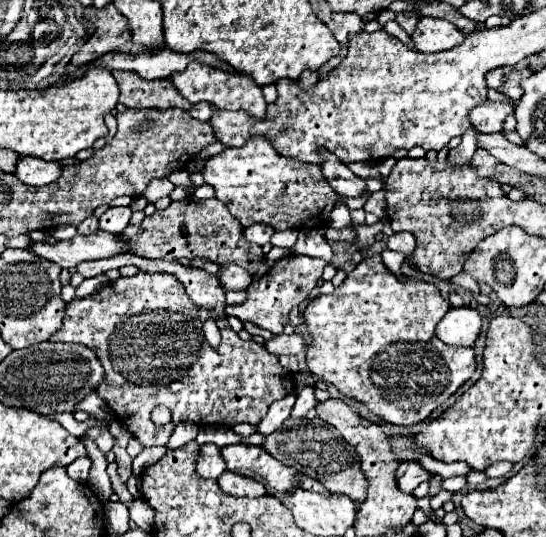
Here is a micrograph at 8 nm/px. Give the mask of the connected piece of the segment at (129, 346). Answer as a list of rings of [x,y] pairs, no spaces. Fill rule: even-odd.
[[[140,271],[134,277],[120,277],[118,281],[108,283],[84,299],[72,299],[66,303],[64,323],[60,331],[52,335],[52,341],[82,343],[96,351],[106,373],[96,393],[108,403],[116,419],[128,427],[142,447],[154,447],[166,445],[180,421],[220,427],[234,427],[238,423],[258,425],[276,399],[282,399],[294,391],[294,377],[280,365],[278,357],[268,353],[256,341],[240,339],[238,333],[230,329],[228,321],[220,319],[220,347],[210,347],[202,331],[202,325],[208,317],[210,313],[202,311],[190,301],[184,285],[174,275]],[[158,405],[170,409],[172,421],[168,425],[156,425],[150,419],[150,413]]]

